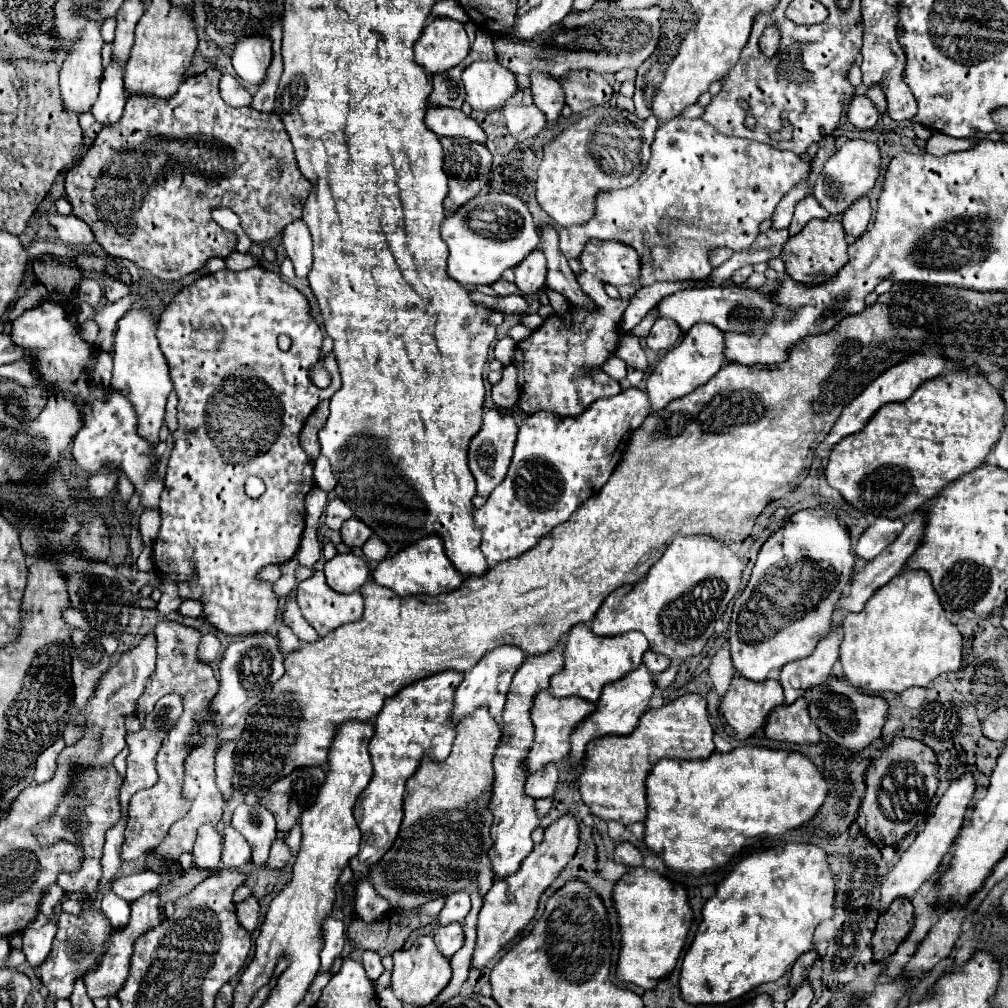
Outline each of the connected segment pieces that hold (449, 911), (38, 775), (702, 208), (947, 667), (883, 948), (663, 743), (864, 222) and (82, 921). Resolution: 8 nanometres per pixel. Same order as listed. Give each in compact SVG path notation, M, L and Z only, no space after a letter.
M469 890L453 892L453 896L447 898L445 908L439 914L439 922L435 922L435 926L447 926L451 922L463 922L465 916L469 914L469 908L471 908Z
M57 740L43 754L39 754L37 764L35 764L35 782L37 784L43 784L43 782L47 782L47 780L53 778L53 772L57 768L57 756L61 754L63 748L65 748L65 742Z
M673 118L665 124L659 126L657 134L655 134L655 140L651 144L651 160L649 160L649 166L645 168L643 176L629 188L625 190L609 190L609 192L601 192L595 200L597 204L597 212L593 216L593 220L589 220L587 224L581 224L581 226L569 226L569 228L563 228L559 232L559 242L561 242L561 252L565 258L579 258L579 254L583 252L585 244L591 240L591 238L599 238L599 240L617 240L617 242L625 242L625 244L631 244L639 256L641 256L641 282L643 286L649 286L649 284L655 284L655 282L675 282L675 280L701 280L701 278L707 278L713 270L711 262L709 262L709 250L711 248L731 248L733 252L735 250L745 250L753 244L753 240L757 238L759 234L759 224L769 218L775 210L775 206L779 204L779 200L783 198L783 194L787 194L799 180L807 178L809 176L809 162L801 160L797 154L789 152L789 150L779 150L779 148L773 148L769 144L761 144L761 142L753 142L753 140L745 140L745 138L735 138L735 136L725 136L721 132L717 132L713 126L709 126L707 122L703 120L687 120L687 118Z
M905 570L903 574L895 576L889 584L879 588L879 592L869 598L863 612L851 614L843 622L843 644L841 644L841 666L847 682L853 688L865 692L897 692L911 686L927 686L939 674L957 672L961 668L961 644L963 638L959 630L945 618L943 606L933 592L929 576L921 570Z
M897 898L877 920L877 928L873 930L873 940L871 940L871 948L873 948L873 960L877 962L885 962L895 950L897 946L907 938L907 934L911 932L913 926L913 904L905 898Z
M685 694L659 710L647 710L631 734L601 736L587 744L583 770L577 778L581 800L593 816L603 820L615 820L623 826L643 822L647 816L645 778L653 764L661 758L701 760L709 758L713 750L713 726L709 724L707 702L699 694Z
M863 198L863 200L857 200L845 214L843 214L843 230L853 236L853 238L859 238L865 234L867 226L869 226L869 220L871 220L871 206L869 206L869 200Z
M87 904L81 914L59 914L59 930L53 940L51 952L45 962L39 966L39 980L47 986L49 996L53 1000L69 998L73 992L73 984L79 978L85 978L89 968L95 968L105 954L105 940L113 934L113 926L105 920L103 912L93 904Z

